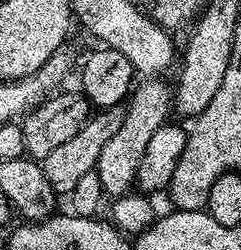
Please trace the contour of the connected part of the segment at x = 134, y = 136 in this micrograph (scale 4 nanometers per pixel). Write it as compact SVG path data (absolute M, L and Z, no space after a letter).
M147 78L140 81L130 93L125 106L122 127L111 140L107 140L99 154L96 172L104 193L111 198L121 197L128 193L136 183L137 170L143 158L144 149L155 132L168 121L168 114L173 102L172 91L169 90L162 79Z

